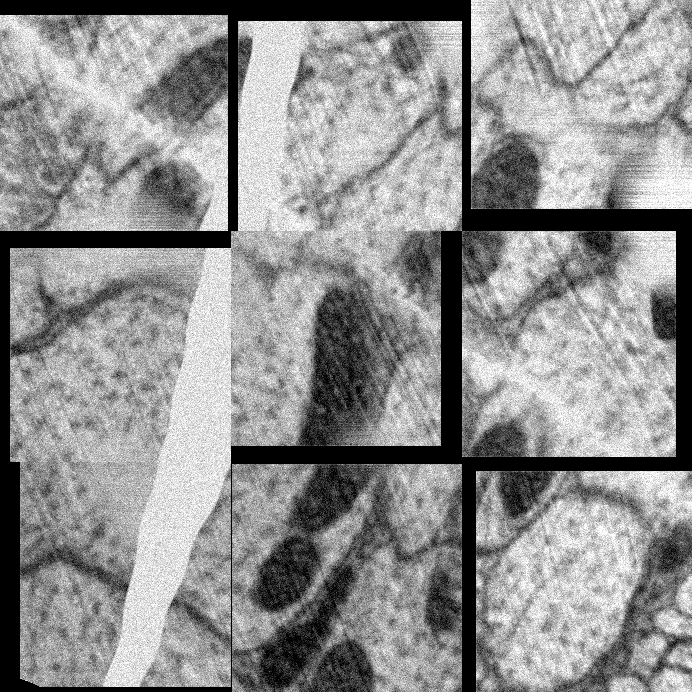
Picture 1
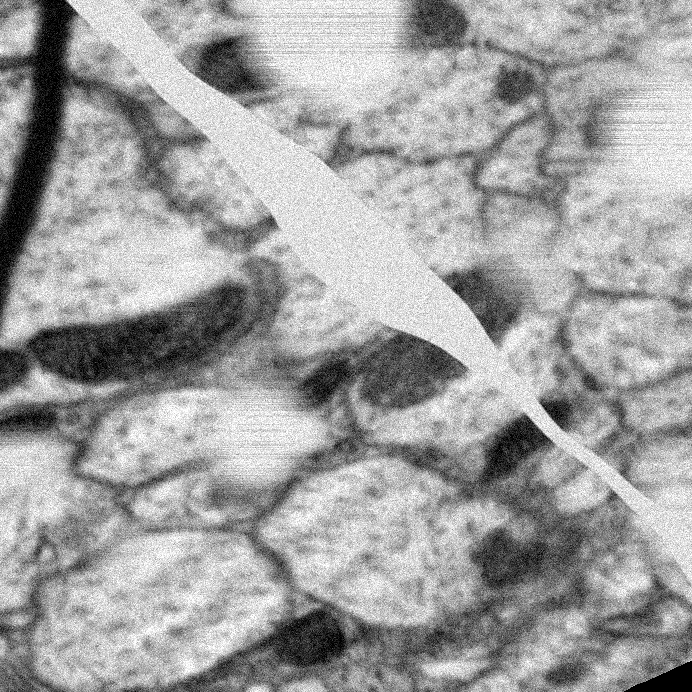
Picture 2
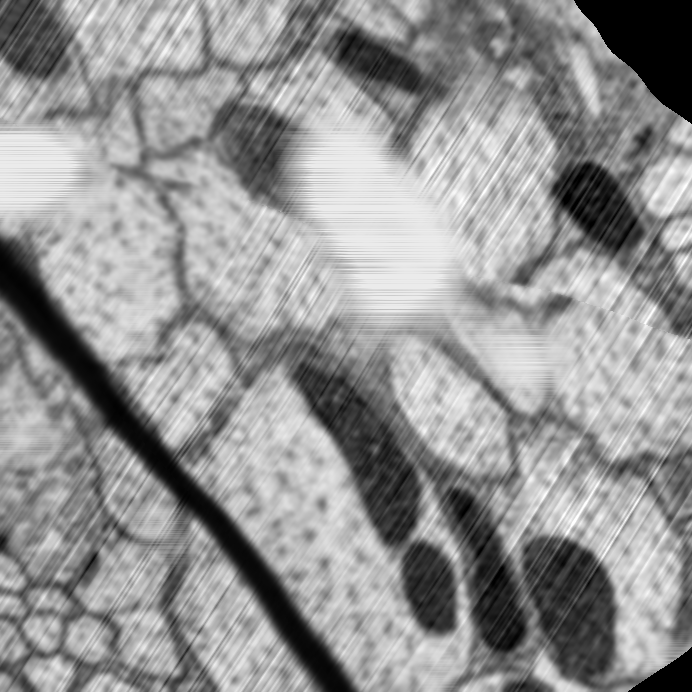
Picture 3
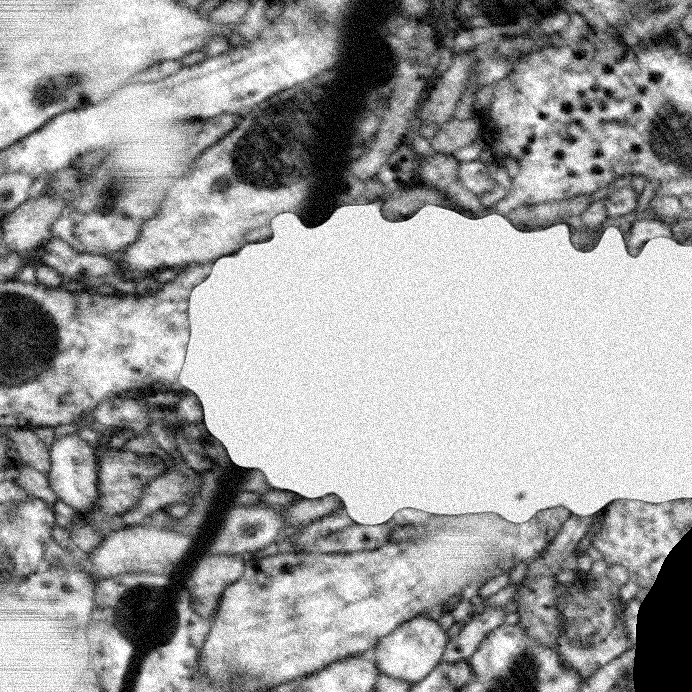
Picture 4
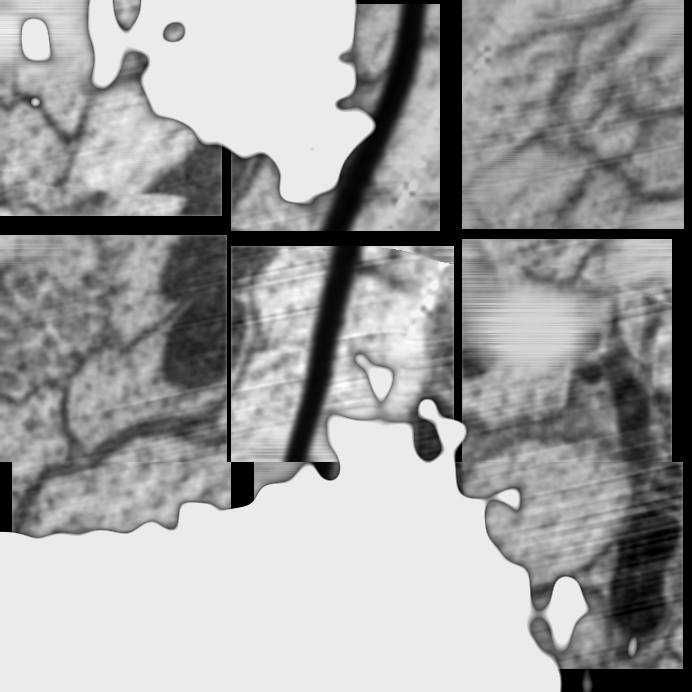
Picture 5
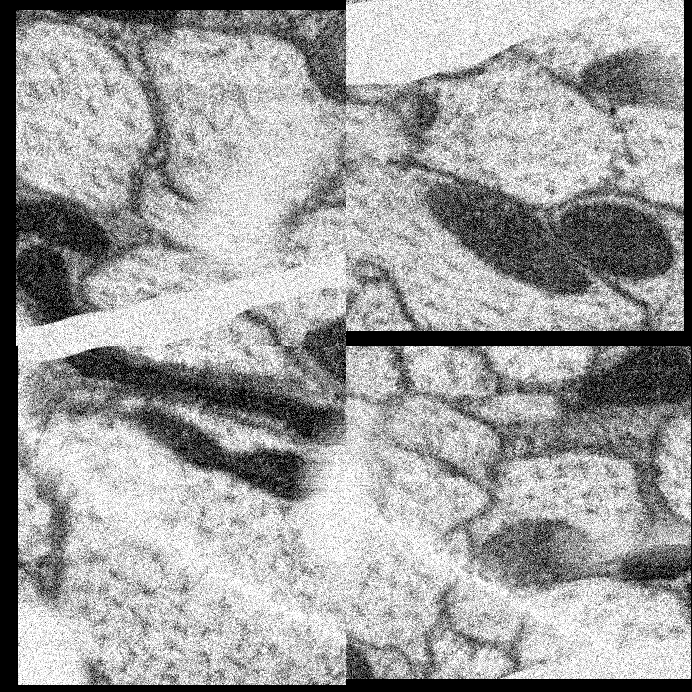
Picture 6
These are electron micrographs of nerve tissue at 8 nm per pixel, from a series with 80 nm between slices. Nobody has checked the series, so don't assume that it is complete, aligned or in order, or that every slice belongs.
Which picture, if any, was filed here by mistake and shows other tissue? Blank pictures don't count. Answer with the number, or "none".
4

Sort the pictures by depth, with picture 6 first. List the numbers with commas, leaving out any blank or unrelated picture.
6, 5, 3, 2, 1

